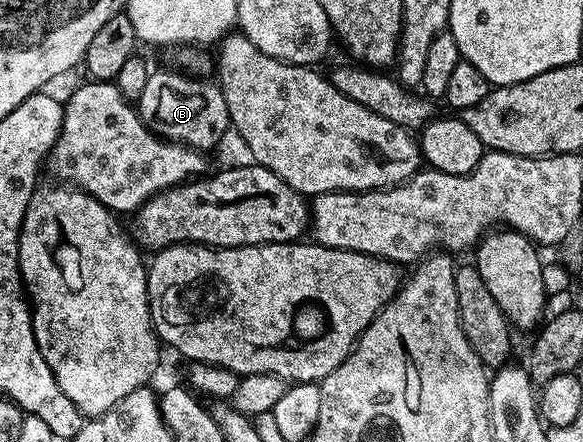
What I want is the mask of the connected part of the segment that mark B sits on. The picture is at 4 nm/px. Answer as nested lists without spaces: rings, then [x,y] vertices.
[[[185,72],[174,74],[151,73],[144,92],[140,92],[136,103],[142,123],[167,142],[177,142],[192,150],[210,152],[210,149],[227,133],[231,133],[228,104],[217,81],[202,76],[191,76]]]

